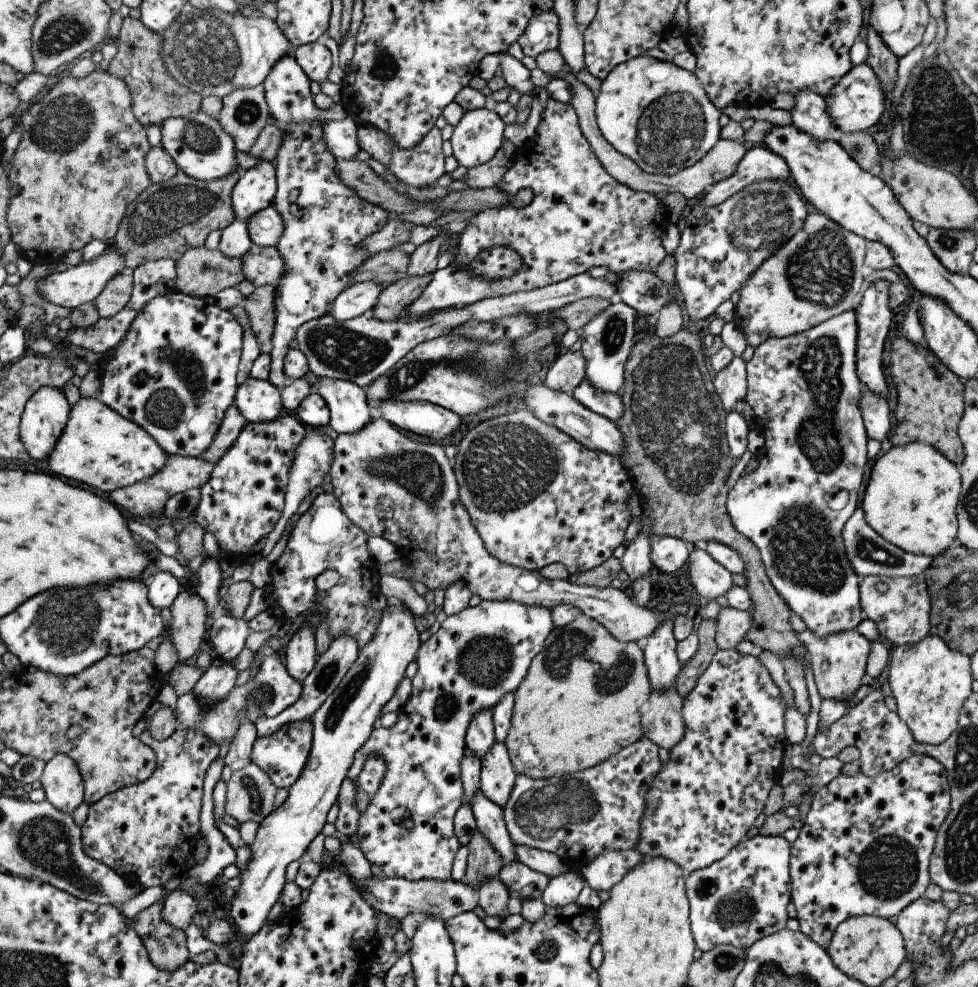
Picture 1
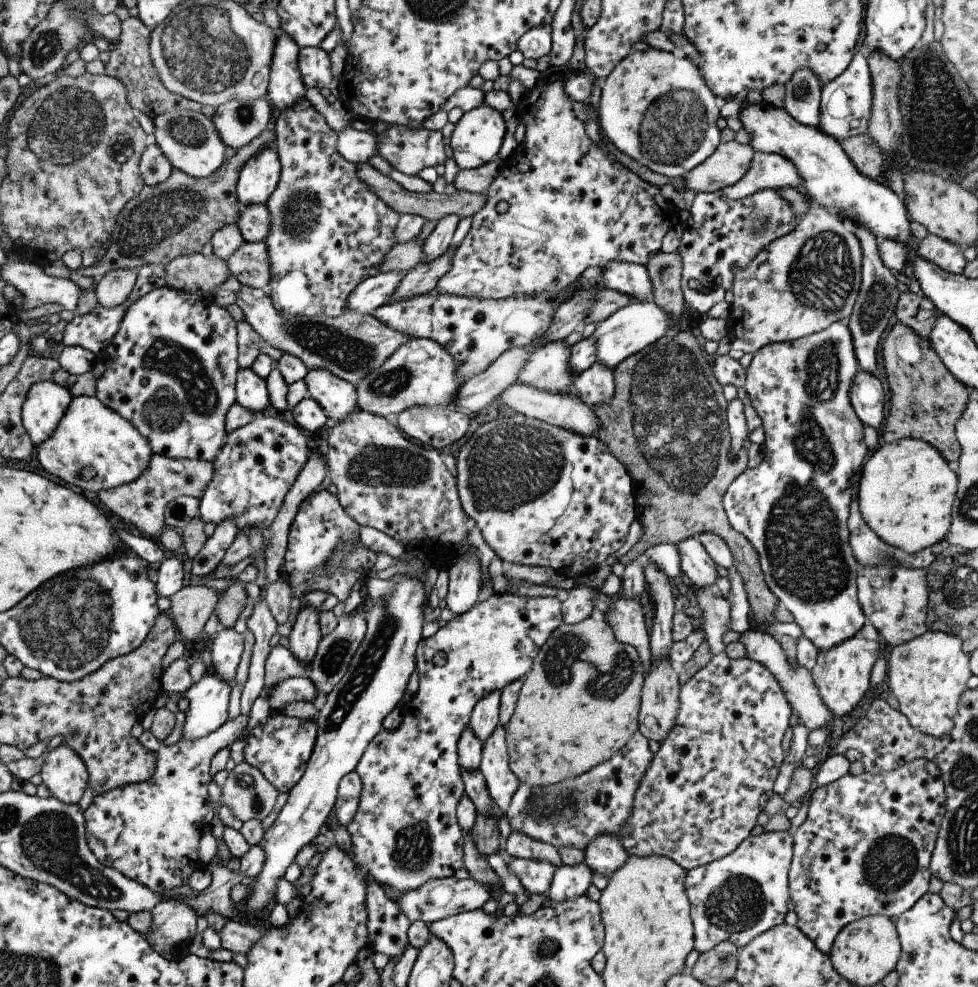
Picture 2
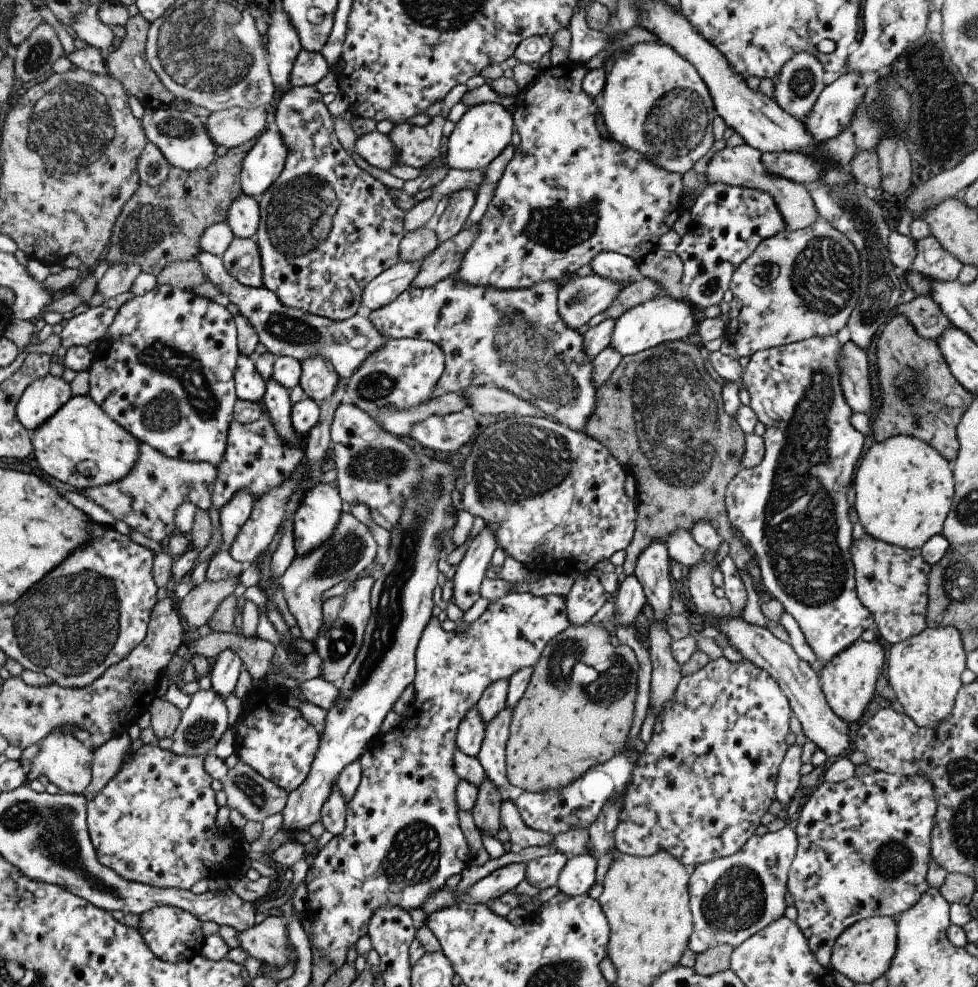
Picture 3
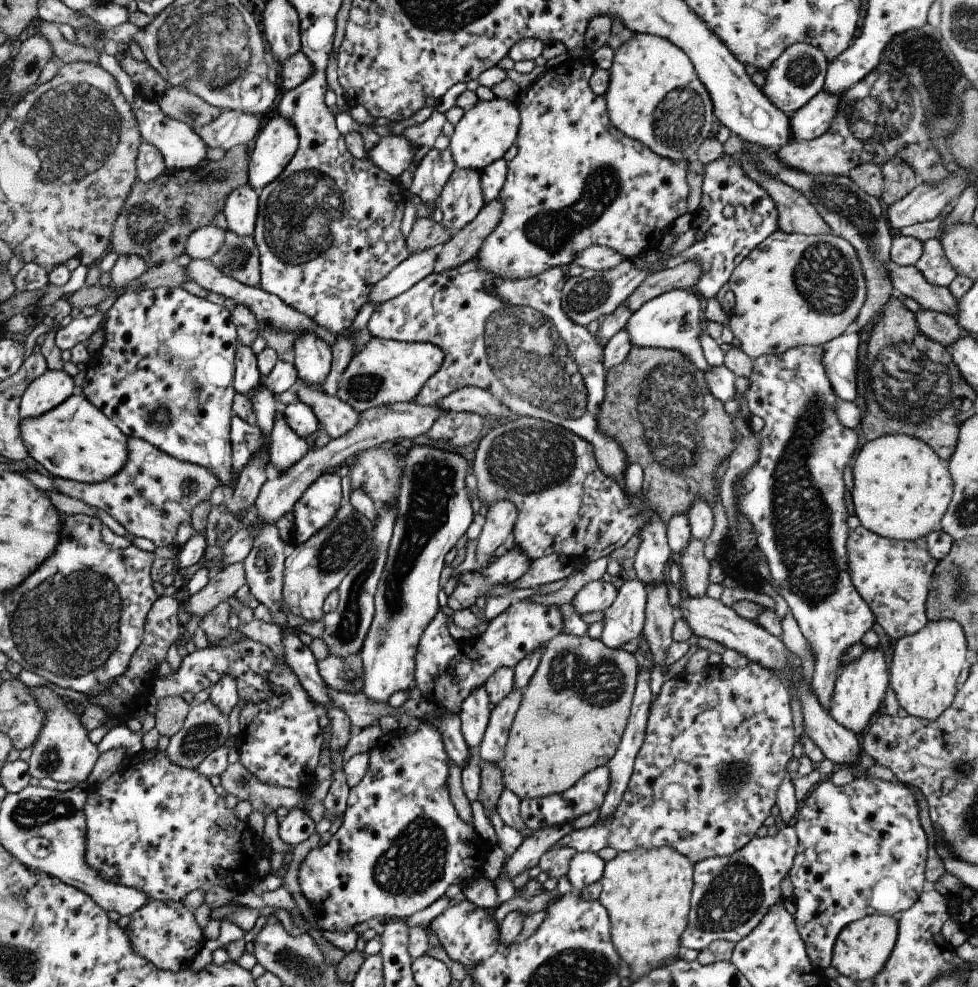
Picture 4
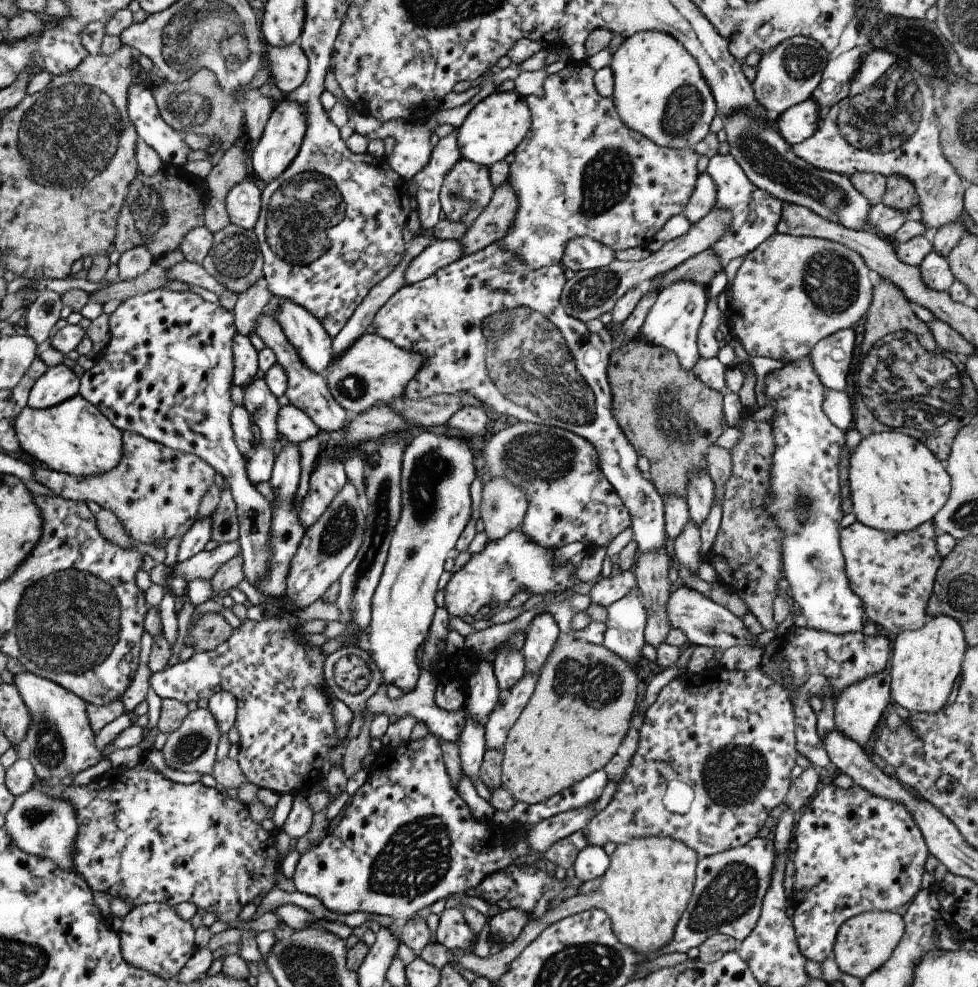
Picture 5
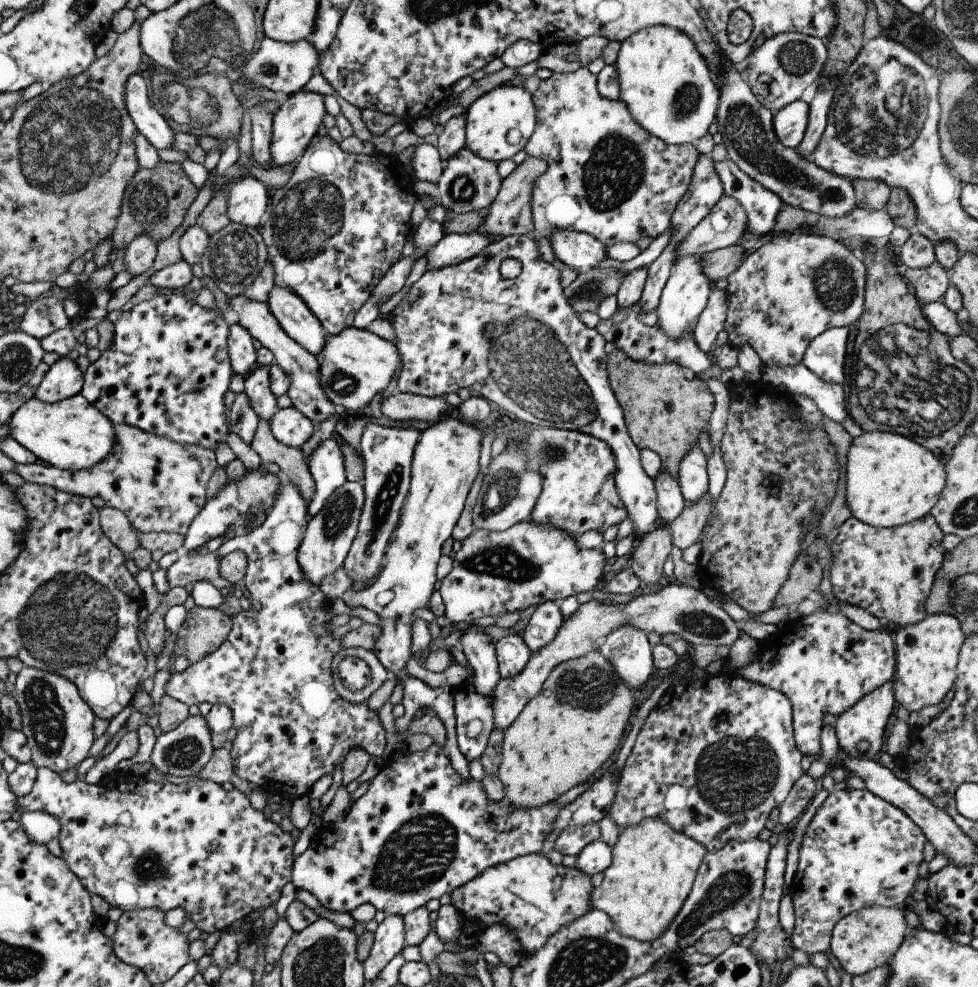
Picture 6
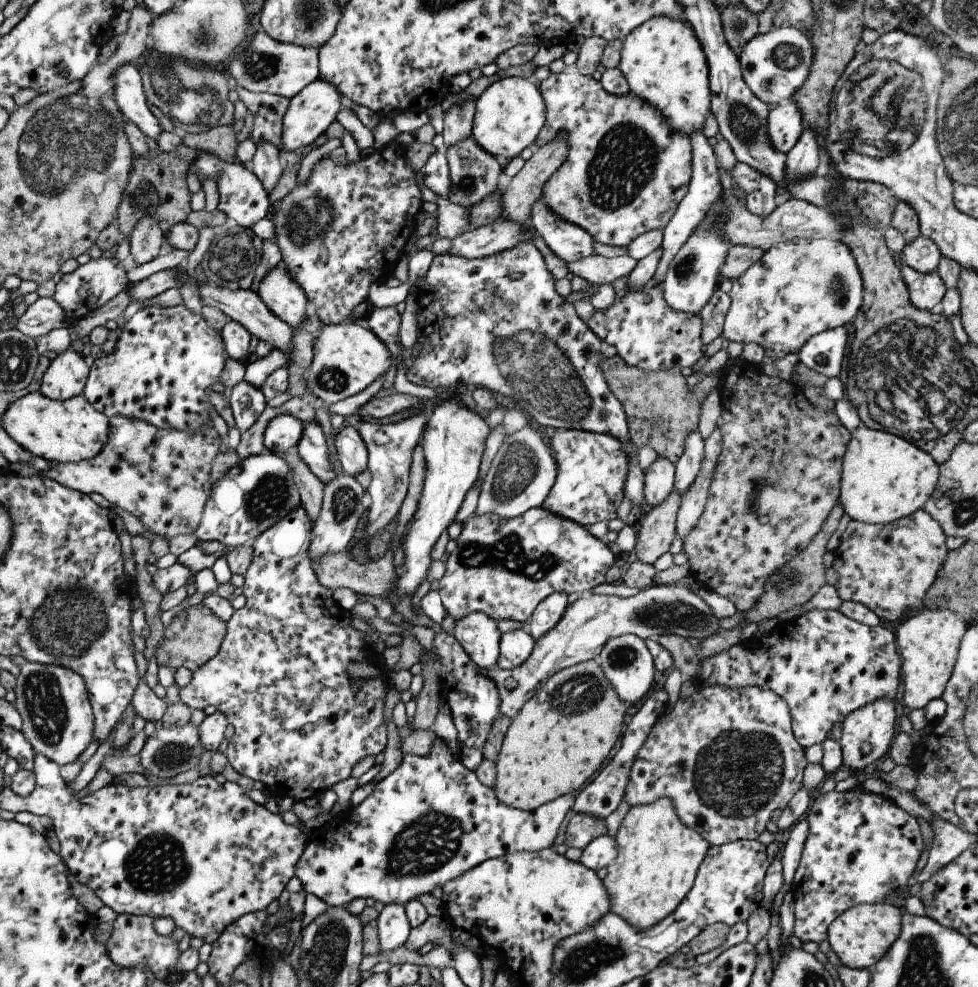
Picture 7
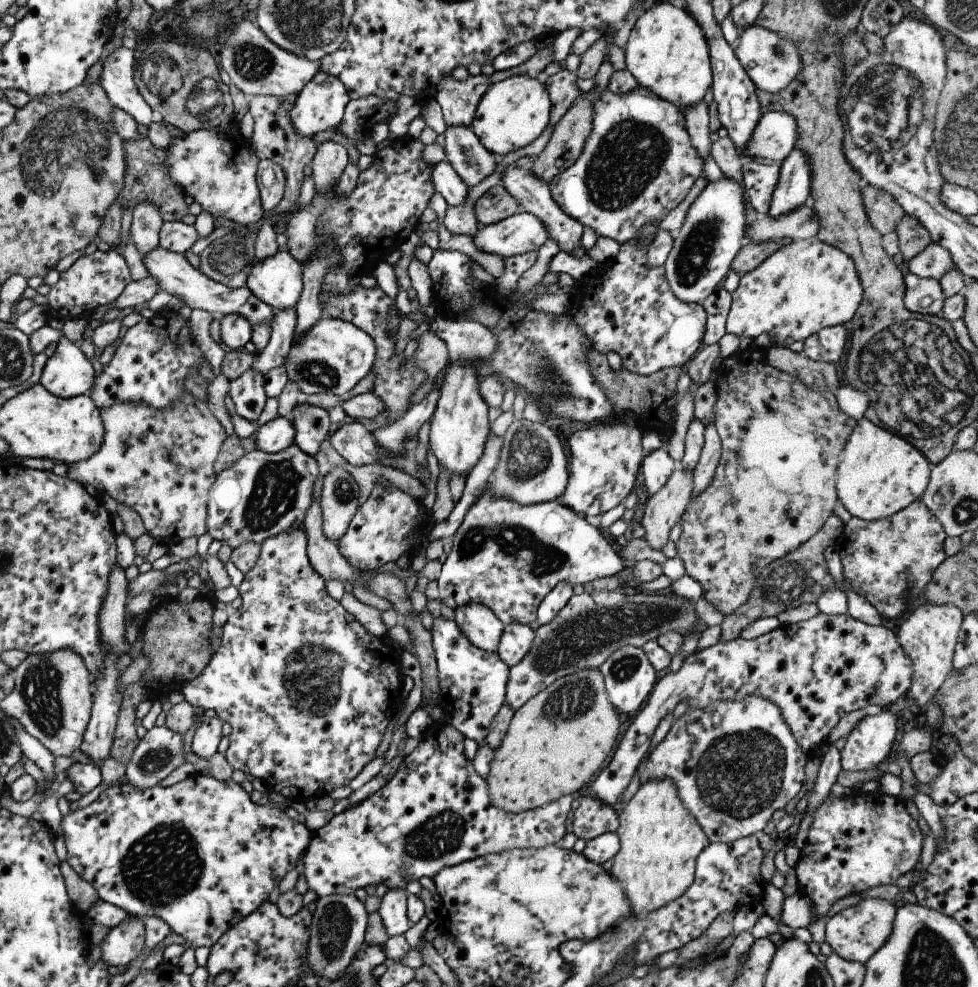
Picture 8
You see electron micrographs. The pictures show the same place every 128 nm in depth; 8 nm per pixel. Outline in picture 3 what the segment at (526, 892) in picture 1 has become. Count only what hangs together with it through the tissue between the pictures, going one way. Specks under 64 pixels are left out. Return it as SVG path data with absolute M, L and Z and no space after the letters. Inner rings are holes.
M560 851L541 856L526 863L526 880L532 886L540 889L550 888L558 882L562 868L566 866L568 858Z

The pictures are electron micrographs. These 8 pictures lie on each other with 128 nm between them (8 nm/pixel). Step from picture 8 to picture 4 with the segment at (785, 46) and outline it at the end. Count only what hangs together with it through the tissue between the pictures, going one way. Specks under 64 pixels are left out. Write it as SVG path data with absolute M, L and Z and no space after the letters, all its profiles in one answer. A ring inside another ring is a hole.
M798 42L786 48L774 64L764 72L765 83L761 88L762 92L774 106L790 117L822 91L827 68L828 58L820 48L806 42Z

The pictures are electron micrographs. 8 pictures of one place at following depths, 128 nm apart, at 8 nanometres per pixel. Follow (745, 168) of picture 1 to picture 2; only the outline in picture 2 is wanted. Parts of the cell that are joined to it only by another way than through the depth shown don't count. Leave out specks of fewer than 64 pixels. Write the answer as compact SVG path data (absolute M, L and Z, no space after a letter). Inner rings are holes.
M754 151L750 170L746 171L734 186L722 190L722 195L728 200L736 200L754 194L762 189L780 189L792 187L799 189L804 180L792 161L776 153Z

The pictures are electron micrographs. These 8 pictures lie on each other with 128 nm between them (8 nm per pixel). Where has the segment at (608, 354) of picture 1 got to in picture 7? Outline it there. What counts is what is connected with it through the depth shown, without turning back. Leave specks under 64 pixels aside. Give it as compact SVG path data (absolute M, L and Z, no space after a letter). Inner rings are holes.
M720 194L718 200L712 202L710 206L712 208L706 212L704 220L700 220L700 224L696 226L696 232L692 236L688 236L686 242L682 244L682 248L670 260L668 272L664 276L662 283L664 300L676 312L684 312L684 314L700 312L708 304L722 279L720 270L726 262L726 256L731 247L730 240L726 236L722 236L722 232L720 232L722 230L721 220L726 220L724 194Z

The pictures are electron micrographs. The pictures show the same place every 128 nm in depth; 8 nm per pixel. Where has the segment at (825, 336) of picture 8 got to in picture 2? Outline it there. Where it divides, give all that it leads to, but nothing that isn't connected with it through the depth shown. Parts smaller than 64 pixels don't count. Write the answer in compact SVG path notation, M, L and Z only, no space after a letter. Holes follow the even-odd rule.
M858 368L849 397L855 413L865 426L878 429L886 416L886 398L880 380L874 374Z

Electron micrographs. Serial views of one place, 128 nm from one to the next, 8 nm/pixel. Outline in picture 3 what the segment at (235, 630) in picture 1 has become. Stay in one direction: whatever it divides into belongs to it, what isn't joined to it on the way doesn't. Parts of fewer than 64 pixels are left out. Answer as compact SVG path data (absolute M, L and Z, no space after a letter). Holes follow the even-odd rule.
M224 650L214 660L209 676L211 689L220 694L222 700L226 700L238 684L238 676L244 669L243 662L239 653L233 650Z

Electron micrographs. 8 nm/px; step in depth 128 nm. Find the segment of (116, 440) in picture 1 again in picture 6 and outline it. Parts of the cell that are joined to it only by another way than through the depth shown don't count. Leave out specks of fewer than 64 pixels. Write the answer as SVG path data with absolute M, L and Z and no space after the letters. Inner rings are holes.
M81 392L52 404L34 397L27 400L10 418L9 436L42 462L71 471L86 470L102 462L116 442L114 425Z

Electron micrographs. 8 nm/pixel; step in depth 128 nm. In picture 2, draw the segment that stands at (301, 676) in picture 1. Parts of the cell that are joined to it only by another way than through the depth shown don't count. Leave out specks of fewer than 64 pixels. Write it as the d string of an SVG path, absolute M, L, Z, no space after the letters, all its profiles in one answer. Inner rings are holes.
M303 606L297 612L288 642L290 642L292 654L302 664L309 665L322 640L319 612L312 606Z

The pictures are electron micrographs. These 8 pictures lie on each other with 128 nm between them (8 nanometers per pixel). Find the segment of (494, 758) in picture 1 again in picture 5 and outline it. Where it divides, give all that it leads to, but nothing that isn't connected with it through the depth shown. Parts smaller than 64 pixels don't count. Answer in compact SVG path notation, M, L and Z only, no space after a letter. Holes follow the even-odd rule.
M540 670L524 676L508 690L499 690L498 702L490 712L486 726L486 750L502 750L508 732L524 708L538 684Z

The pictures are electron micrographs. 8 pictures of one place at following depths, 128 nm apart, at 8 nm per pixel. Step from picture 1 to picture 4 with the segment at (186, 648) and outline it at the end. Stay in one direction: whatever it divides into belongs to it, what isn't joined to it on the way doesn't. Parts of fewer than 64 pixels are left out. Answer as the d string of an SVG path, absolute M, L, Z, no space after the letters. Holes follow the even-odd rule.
M234 563L216 572L211 572L209 581L198 594L190 595L185 610L190 616L203 618L220 602L231 601L240 586L246 584L244 564Z

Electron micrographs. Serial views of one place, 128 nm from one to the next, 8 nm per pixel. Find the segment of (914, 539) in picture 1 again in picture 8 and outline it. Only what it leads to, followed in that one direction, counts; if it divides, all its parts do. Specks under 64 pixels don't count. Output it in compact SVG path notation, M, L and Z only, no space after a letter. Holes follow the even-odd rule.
M862 417L841 452L837 495L851 516L864 520L888 518L909 507L914 500L921 500L930 482L931 467L930 461L905 438Z

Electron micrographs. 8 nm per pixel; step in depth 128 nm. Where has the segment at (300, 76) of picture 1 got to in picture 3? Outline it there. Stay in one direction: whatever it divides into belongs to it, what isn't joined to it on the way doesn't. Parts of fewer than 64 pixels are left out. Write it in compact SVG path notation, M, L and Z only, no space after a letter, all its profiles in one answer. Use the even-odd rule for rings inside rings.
M276 12L267 21L266 50L269 71L276 88L281 91L290 90L293 87L290 84L290 72L302 49L300 38L286 12Z

